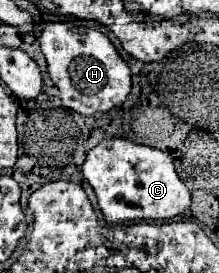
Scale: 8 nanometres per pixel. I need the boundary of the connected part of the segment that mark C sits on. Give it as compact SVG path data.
M123 137L101 141L93 147L83 165L83 177L97 195L99 209L107 223L123 223L133 219L171 219L191 205L191 191L177 177L173 159L153 147L137 145Z

